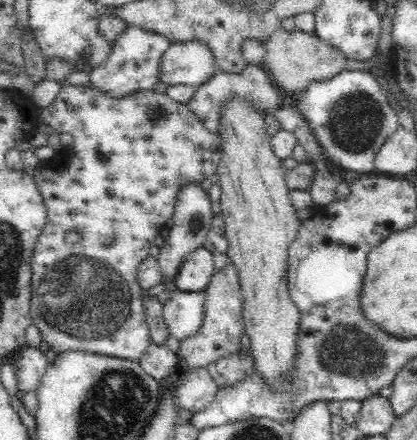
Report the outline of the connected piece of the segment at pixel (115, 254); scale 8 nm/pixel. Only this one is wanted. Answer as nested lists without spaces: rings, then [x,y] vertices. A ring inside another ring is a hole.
[[[65,83],[61,86],[59,95],[55,101],[47,107],[39,109],[41,121],[52,127],[57,133],[70,133],[73,137],[73,145],[64,149],[58,157],[41,161],[36,166],[33,174],[34,182],[43,196],[47,208],[47,222],[40,238],[37,239],[35,251],[32,257],[32,283],[31,283],[31,308],[32,323],[41,333],[42,340],[49,345],[55,354],[67,351],[83,351],[91,354],[115,357],[121,360],[140,362],[141,357],[152,344],[149,328],[146,322],[146,311],[143,303],[143,290],[137,282],[137,273],[140,264],[149,256],[149,250],[154,245],[154,240],[164,235],[167,226],[172,221],[177,195],[181,187],[189,183],[201,183],[216,173],[217,164],[221,157],[221,138],[209,131],[204,123],[186,106],[169,97],[165,92],[156,92],[153,89],[136,90],[125,97],[109,97],[102,91],[97,91],[90,83],[83,85],[71,85]],[[69,235],[75,235],[73,241],[69,241]]]

